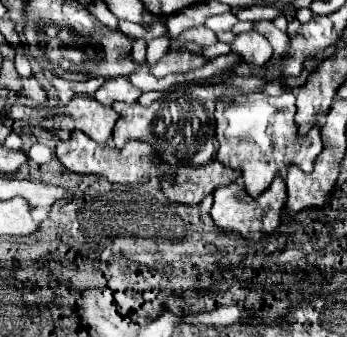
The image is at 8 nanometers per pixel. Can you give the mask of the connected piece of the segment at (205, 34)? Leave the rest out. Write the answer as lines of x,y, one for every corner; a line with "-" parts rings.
197,26
193,30
187,30
185,36
181,36
181,40
191,40
191,42
197,42
199,46
211,46
217,42
217,36
213,30
209,30
207,26

